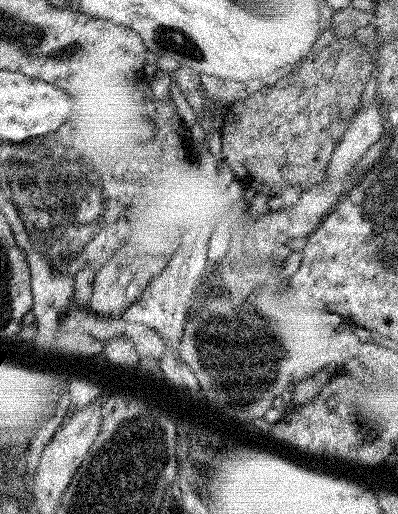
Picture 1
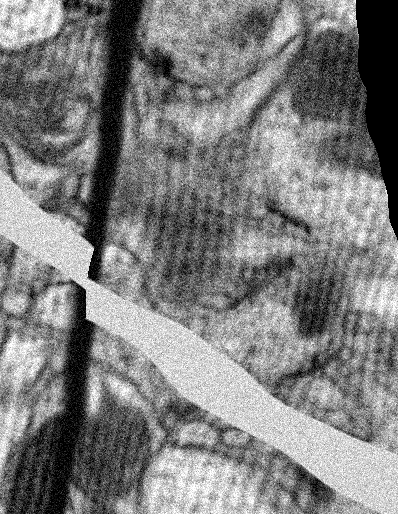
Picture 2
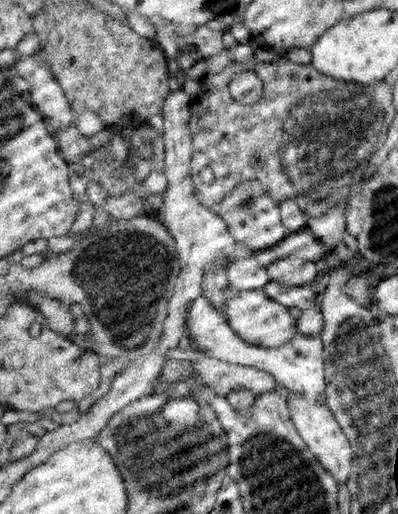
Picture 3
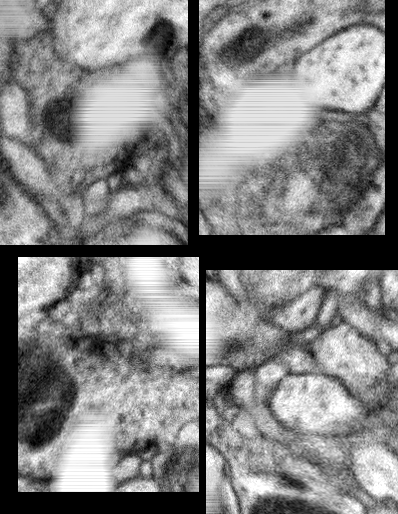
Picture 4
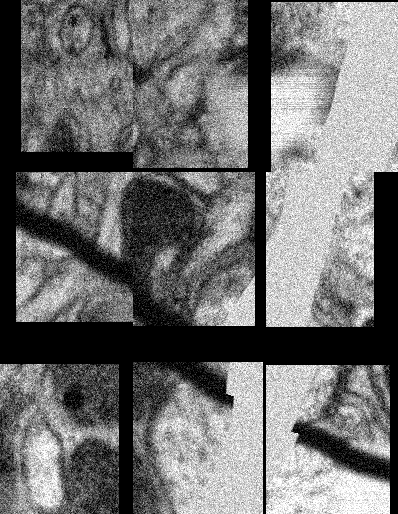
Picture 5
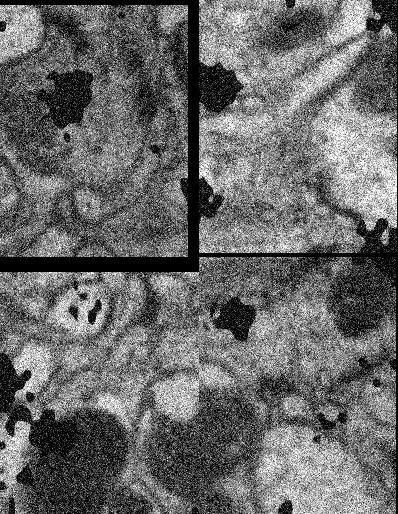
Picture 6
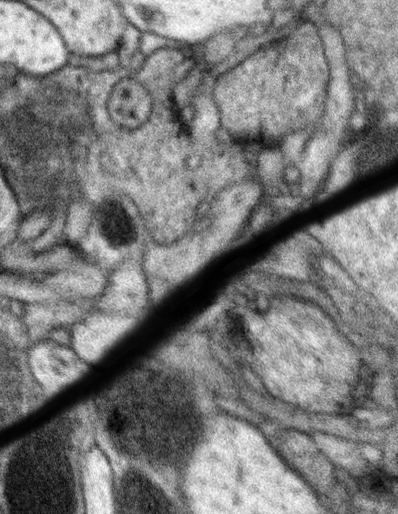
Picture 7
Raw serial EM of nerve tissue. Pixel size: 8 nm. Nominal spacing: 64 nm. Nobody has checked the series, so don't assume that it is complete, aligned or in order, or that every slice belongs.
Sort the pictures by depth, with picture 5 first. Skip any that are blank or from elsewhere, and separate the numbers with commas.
5, 7, 3, 1, 2, 6, 4

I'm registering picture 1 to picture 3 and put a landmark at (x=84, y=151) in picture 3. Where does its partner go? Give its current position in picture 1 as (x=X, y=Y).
(x=290, y=221)

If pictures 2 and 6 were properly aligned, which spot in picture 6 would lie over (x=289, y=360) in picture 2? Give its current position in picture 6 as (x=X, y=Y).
(x=335, y=361)

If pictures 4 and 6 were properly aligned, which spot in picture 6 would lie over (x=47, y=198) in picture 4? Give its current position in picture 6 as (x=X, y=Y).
(x=315, y=97)

